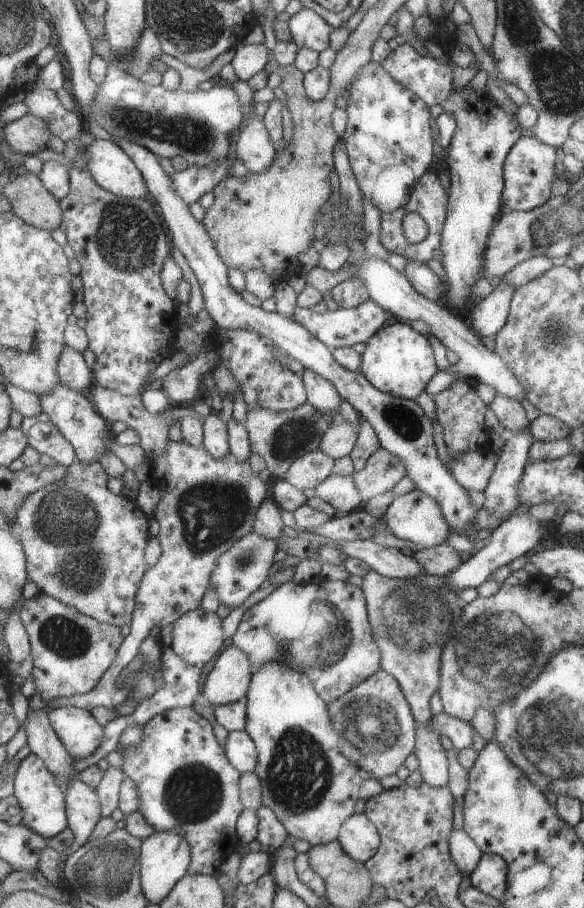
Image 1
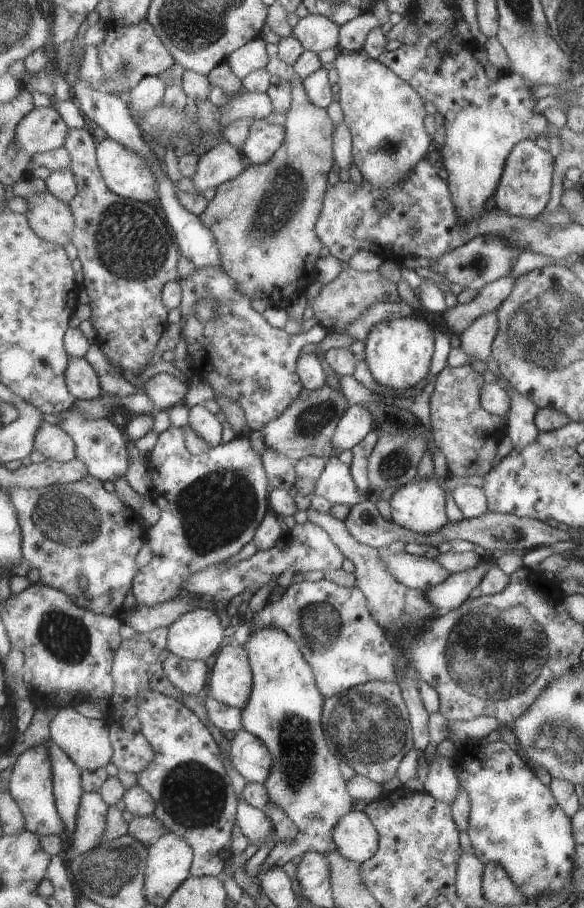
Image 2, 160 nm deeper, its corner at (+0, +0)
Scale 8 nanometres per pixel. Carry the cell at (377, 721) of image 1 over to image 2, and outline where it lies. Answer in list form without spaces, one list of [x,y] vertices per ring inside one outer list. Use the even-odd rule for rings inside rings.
[[[371,680],[325,698],[322,704],[321,727],[329,752],[335,756],[335,759],[353,768],[356,775],[369,778],[376,784],[383,785],[396,776],[399,762],[409,750],[414,748],[409,716],[401,690],[397,683],[387,682],[387,680]]]

